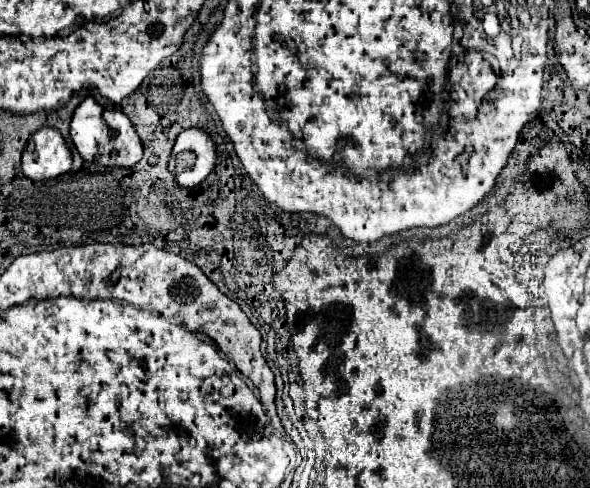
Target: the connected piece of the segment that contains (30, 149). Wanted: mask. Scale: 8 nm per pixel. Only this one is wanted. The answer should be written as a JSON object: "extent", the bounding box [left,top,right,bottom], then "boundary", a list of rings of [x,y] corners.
{"extent":[22,128,72,180],"boundary":[[[56,128],[36,130],[24,146],[22,170],[32,180],[50,180],[66,174],[72,166],[72,152]]]}

